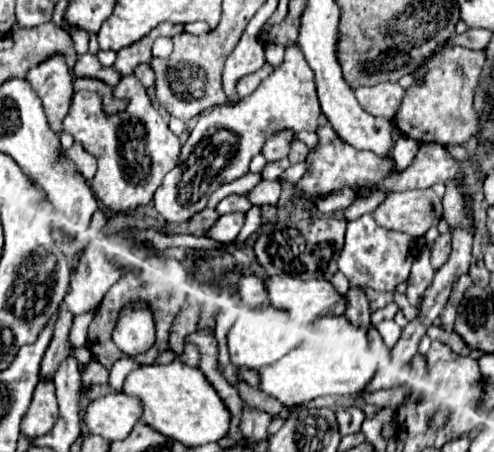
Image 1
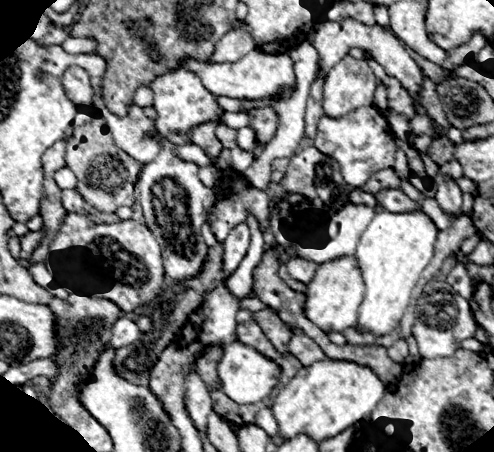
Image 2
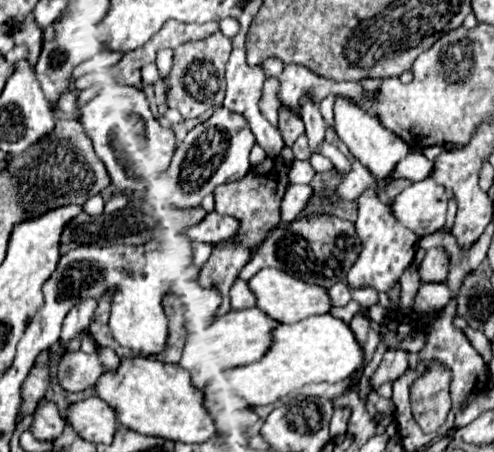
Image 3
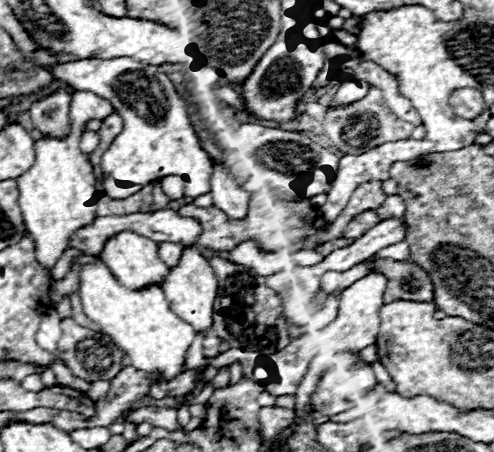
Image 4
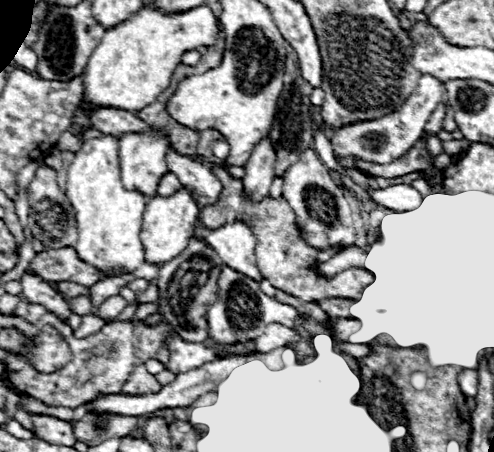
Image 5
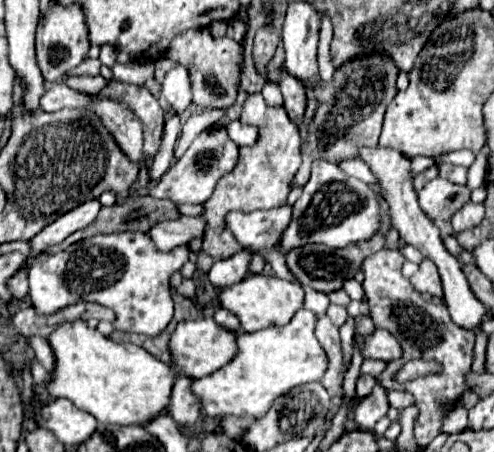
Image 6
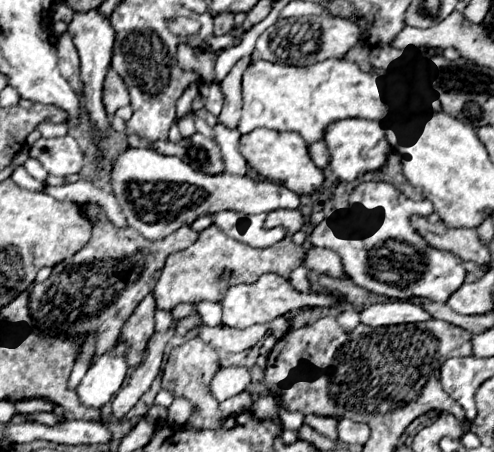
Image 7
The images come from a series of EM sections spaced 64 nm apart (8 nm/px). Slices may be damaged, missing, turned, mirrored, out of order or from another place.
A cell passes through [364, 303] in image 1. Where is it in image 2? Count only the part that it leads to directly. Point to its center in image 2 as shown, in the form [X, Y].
[392, 199]

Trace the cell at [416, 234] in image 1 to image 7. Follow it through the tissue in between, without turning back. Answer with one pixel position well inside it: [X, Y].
[61, 156]

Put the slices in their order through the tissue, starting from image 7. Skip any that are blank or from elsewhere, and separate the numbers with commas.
7, 6, 5, 4, 3, 2, 1

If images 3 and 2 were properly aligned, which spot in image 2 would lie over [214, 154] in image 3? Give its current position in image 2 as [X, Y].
[174, 207]

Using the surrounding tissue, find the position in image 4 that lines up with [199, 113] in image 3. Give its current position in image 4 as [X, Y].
[328, 137]

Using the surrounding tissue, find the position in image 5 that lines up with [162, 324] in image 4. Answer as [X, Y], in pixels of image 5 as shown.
[120, 240]

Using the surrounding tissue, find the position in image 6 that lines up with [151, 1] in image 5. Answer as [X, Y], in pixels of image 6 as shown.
[64, 389]

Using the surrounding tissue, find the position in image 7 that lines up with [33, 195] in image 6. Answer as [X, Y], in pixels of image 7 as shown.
[419, 357]

